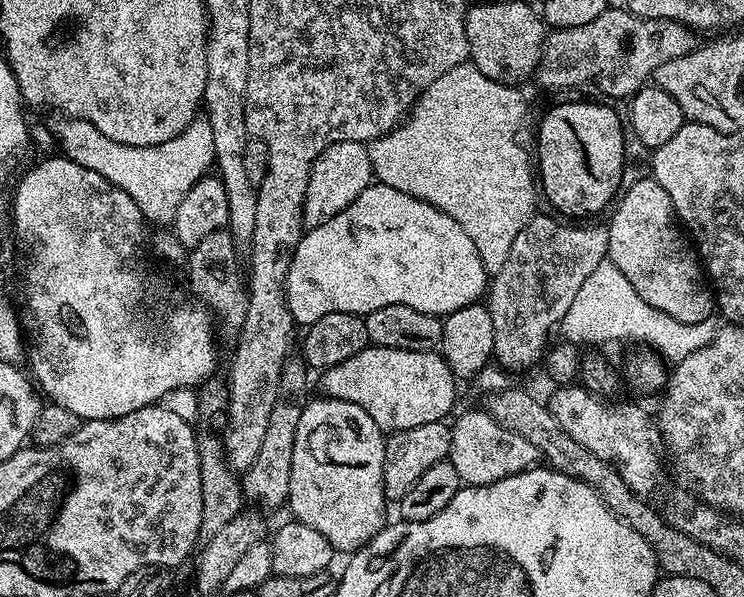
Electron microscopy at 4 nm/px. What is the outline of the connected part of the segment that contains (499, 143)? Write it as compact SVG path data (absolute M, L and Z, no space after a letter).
M471 62L459 64L454 66L454 70L446 70L446 74L442 74L442 78L438 78L429 88L425 88L420 93L411 112L408 113L403 122L397 124L391 132L378 137L367 145L373 177L379 183L394 186L394 190L402 190L402 194L410 194L414 198L426 201L427 204L433 204L438 210L442 210L452 220L458 222L460 228L466 230L467 237L474 242L475 250L482 258L484 271L490 276L496 275L499 270L502 270L502 265L506 262L507 255L510 254L510 249L514 246L514 240L518 238L519 231L529 224L538 210L536 208L538 184L534 171L535 127L528 120L528 104L524 101L524 96L520 91L519 87L499 84L486 78L486 74L482 74L482 70L478 70L476 64Z

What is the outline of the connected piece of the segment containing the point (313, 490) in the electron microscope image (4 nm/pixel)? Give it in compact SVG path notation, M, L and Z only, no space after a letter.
M321 395L319 399L309 399L308 405L302 410L302 418L298 418L298 431L294 433L294 462L290 462L290 490L288 491L286 508L292 511L291 515L300 523L311 526L313 530L318 530L318 534L322 534L322 538L326 538L326 542L330 542L330 546L337 553L351 554L364 544L369 544L386 524L386 519L384 520L384 500L386 501L384 491L386 450L384 449L384 441L386 436L376 425L374 418L370 418L370 414L366 414L366 410L362 410L362 406L358 406L354 402L336 400L334 397L326 395Z

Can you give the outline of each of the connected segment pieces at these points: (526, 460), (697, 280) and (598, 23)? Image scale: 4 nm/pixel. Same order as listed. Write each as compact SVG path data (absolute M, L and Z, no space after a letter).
M487 410L462 413L456 421L451 421L450 431L452 441L448 459L452 461L454 470L458 470L460 481L468 486L486 486L527 468L535 468L542 456L531 442L522 438L522 434L514 434L506 430L506 426L498 426Z
M651 178L634 181L626 192L627 188L615 205L612 221L606 224L608 259L616 263L626 278L630 278L630 286L638 290L642 302L650 302L654 310L670 314L670 318L683 324L713 319L713 289L698 263L693 245L686 239L676 219L670 194L666 194L660 183Z
M610 6L586 26L549 31L534 80L544 88L585 88L604 96L630 98L653 79L662 62L693 52L698 46L696 36L678 20L644 20L623 6Z

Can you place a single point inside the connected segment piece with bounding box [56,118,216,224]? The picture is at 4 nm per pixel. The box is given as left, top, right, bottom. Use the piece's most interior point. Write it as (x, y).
(157, 177)

